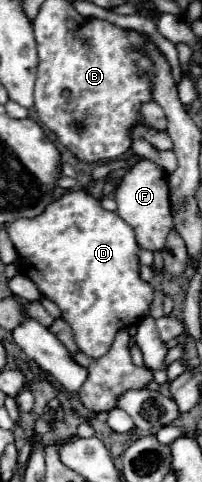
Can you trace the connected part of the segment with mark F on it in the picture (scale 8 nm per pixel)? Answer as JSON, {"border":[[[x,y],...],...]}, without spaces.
{"border":[[[140,159],[118,181],[114,199],[118,203],[116,213],[136,231],[136,241],[138,241],[140,249],[148,249],[152,253],[162,251],[164,249],[164,241],[168,237],[168,231],[174,229],[166,173],[156,163],[152,163],[148,159]]]}

